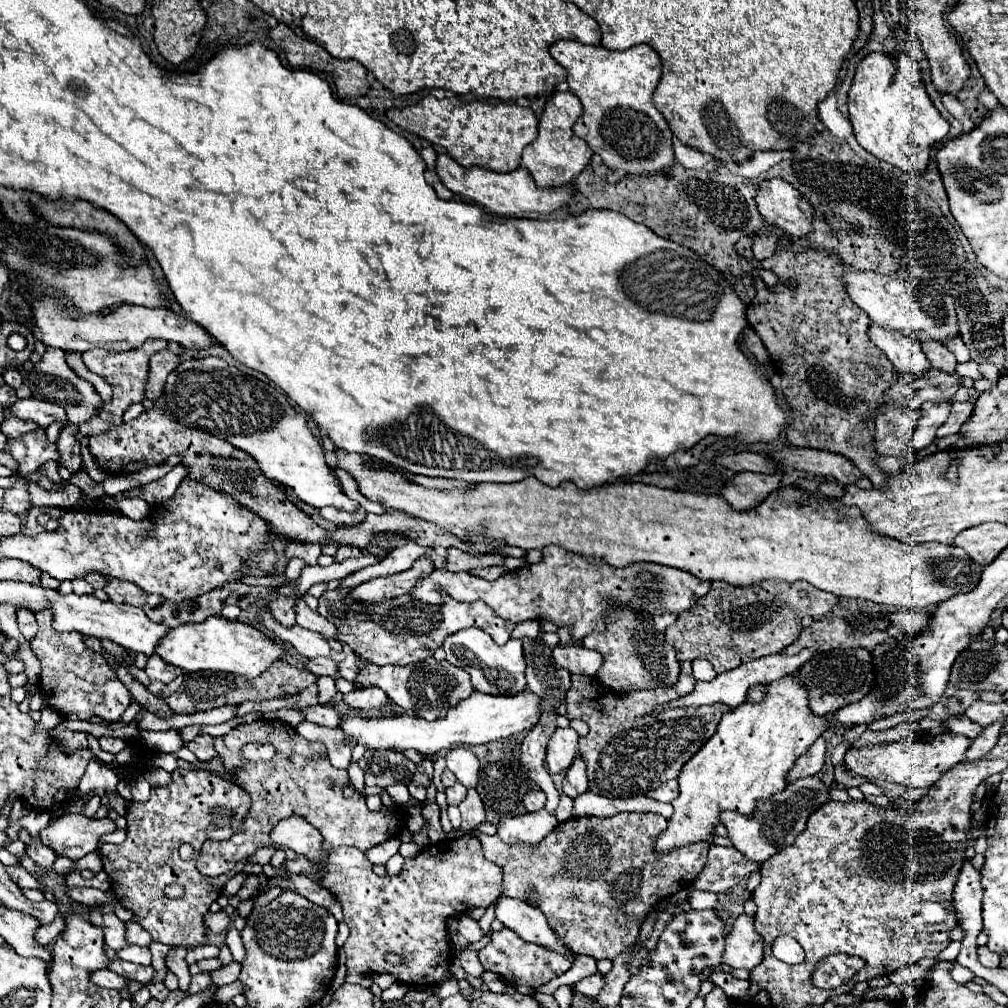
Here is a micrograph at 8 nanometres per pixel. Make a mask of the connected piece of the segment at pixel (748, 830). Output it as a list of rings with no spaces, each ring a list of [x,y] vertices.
[[[800,778],[800,782],[792,782],[788,784],[780,794],[776,794],[774,798],[770,798],[768,802],[762,804],[762,808],[756,810],[756,814],[750,816],[742,816],[738,812],[724,812],[722,814],[722,824],[726,826],[730,840],[734,842],[734,848],[740,850],[746,858],[750,858],[752,862],[766,862],[770,856],[774,856],[776,852],[780,852],[784,846],[788,846],[788,836],[798,836],[806,830],[806,820],[808,816],[822,806],[824,802],[828,802],[828,788],[820,778]]]

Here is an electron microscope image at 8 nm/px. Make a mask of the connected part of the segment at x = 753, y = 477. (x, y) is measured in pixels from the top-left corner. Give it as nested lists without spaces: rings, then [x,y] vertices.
[[[742,472],[736,474],[734,482],[728,484],[720,496],[734,508],[734,510],[754,510],[762,504],[762,500],[778,488],[782,472],[776,472],[772,476],[754,474],[754,472]]]

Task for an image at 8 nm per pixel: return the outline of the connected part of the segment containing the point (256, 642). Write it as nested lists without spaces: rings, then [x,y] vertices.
[[[210,616],[202,624],[184,624],[172,628],[170,634],[160,640],[156,654],[186,672],[214,670],[242,674],[244,678],[256,678],[258,674],[266,672],[270,664],[286,658],[284,648],[276,640],[268,638],[254,626],[242,624],[238,620],[226,620],[222,616]]]

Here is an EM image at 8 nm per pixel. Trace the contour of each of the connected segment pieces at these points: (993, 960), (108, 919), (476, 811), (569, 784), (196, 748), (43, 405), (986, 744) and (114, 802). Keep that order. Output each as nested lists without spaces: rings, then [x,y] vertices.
[[[986,946],[978,948],[978,958],[982,962],[982,966],[986,968],[998,968],[998,962],[1000,962],[1000,956],[996,952],[990,952]]]
[[[96,906],[90,912],[90,922],[104,930],[104,940],[106,940],[108,948],[118,952],[118,950],[130,946],[130,942],[126,940],[126,924],[120,918],[116,918],[112,912],[110,914],[98,914],[98,906]]]
[[[474,788],[468,790],[466,798],[458,804],[458,808],[462,814],[462,824],[460,824],[462,832],[470,832],[472,828],[476,828],[478,824],[484,822],[484,804]]]
[[[576,758],[576,762],[570,766],[570,770],[566,770],[566,776],[562,780],[564,786],[564,794],[570,796],[572,800],[576,800],[578,796],[582,796],[584,792],[588,792],[588,778],[586,778],[586,766],[582,758]]]
[[[196,736],[192,742],[186,744],[186,748],[192,750],[202,762],[218,756],[218,752],[214,750],[214,744],[212,744],[212,736]]]
[[[26,398],[26,400],[16,400],[10,408],[4,408],[4,418],[18,418],[18,420],[32,420],[36,424],[40,424],[42,428],[48,428],[52,422],[60,420],[64,422],[64,426],[68,424],[66,420],[66,412],[52,404],[52,402],[42,402],[36,398]]]
[[[996,722],[992,726],[986,726],[982,730],[982,734],[970,744],[970,748],[966,750],[966,760],[978,760],[978,758],[984,758],[994,746],[996,746],[996,740],[1000,736],[1000,728],[1002,728],[1002,722]]]
[[[107,792],[106,795],[110,801],[110,807],[115,809],[119,816],[125,817],[127,812],[127,810],[125,810],[127,806],[125,800],[119,794],[116,794],[116,792]]]

